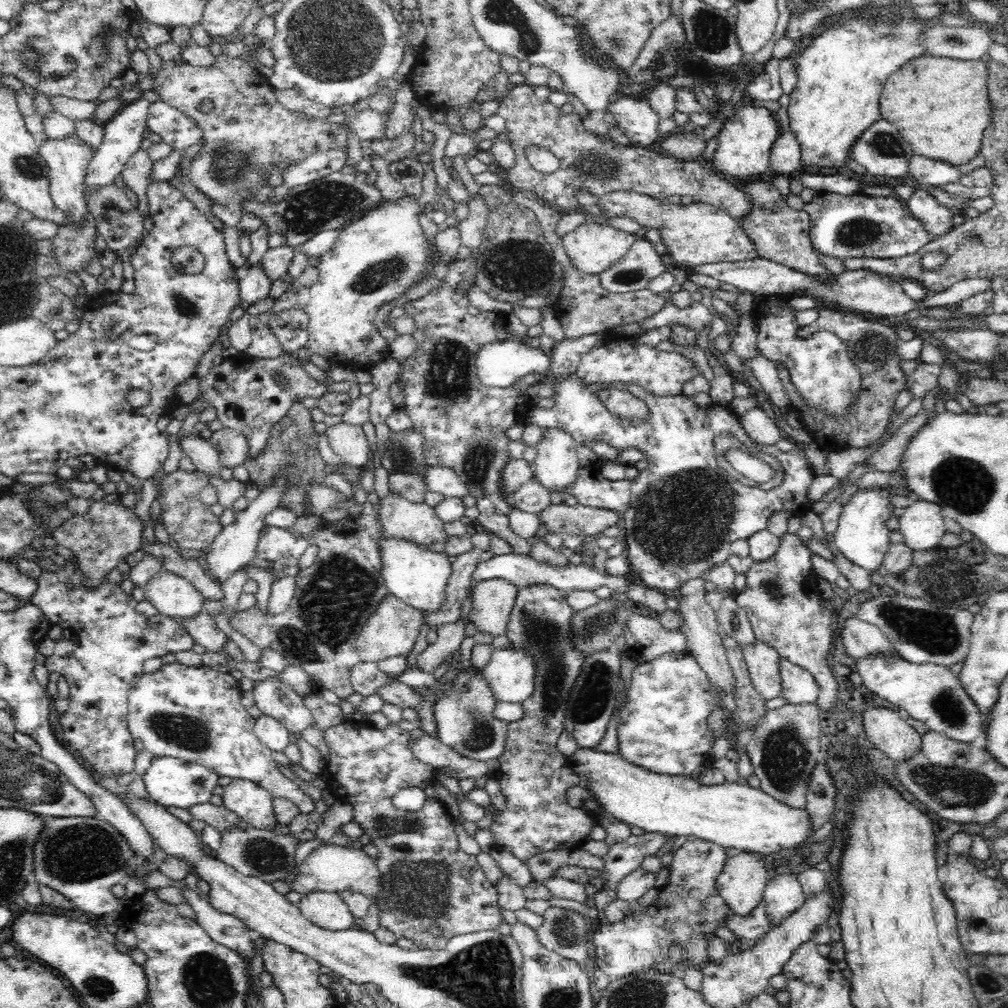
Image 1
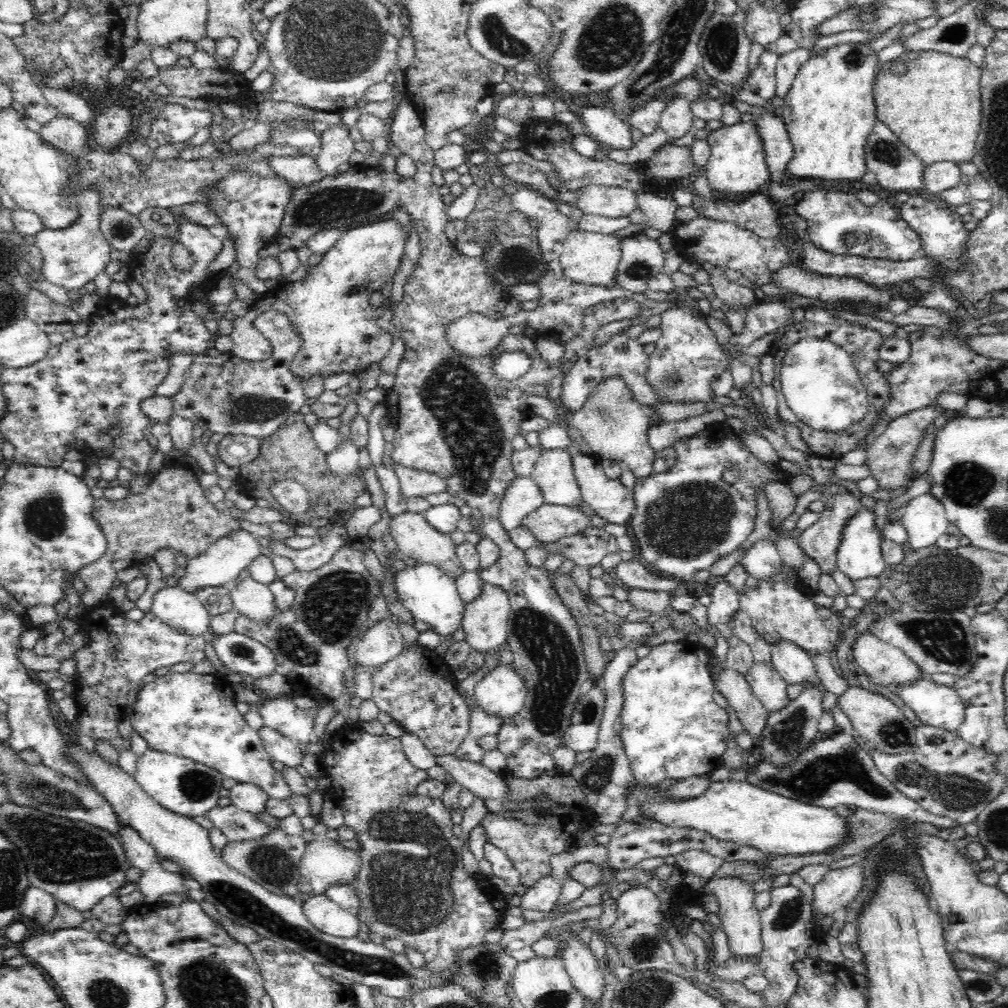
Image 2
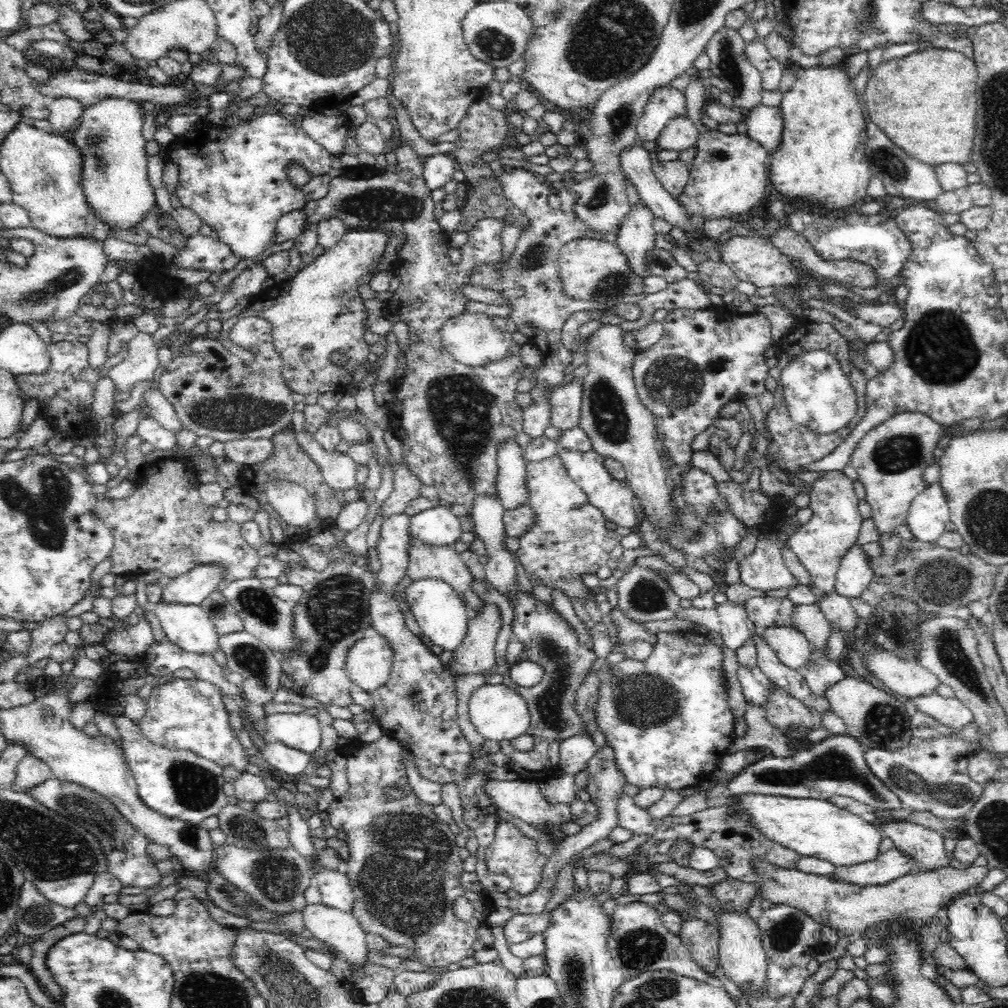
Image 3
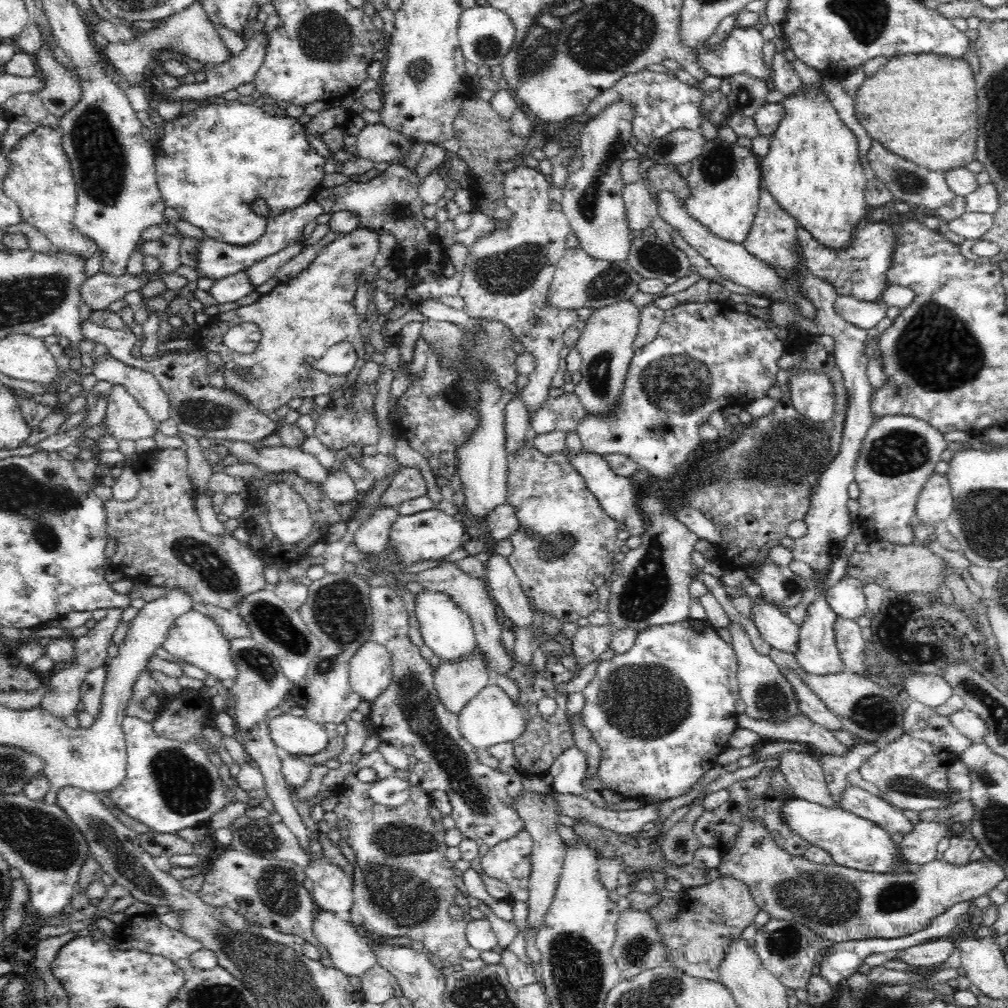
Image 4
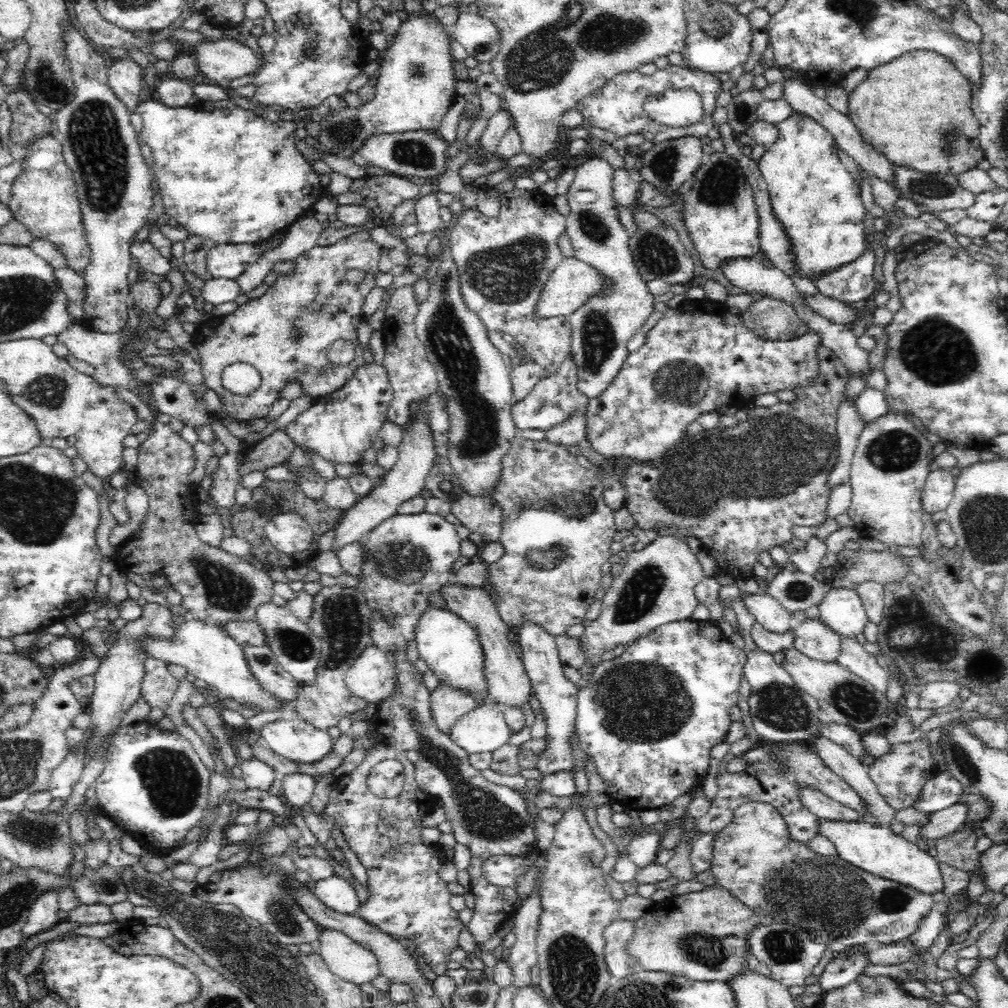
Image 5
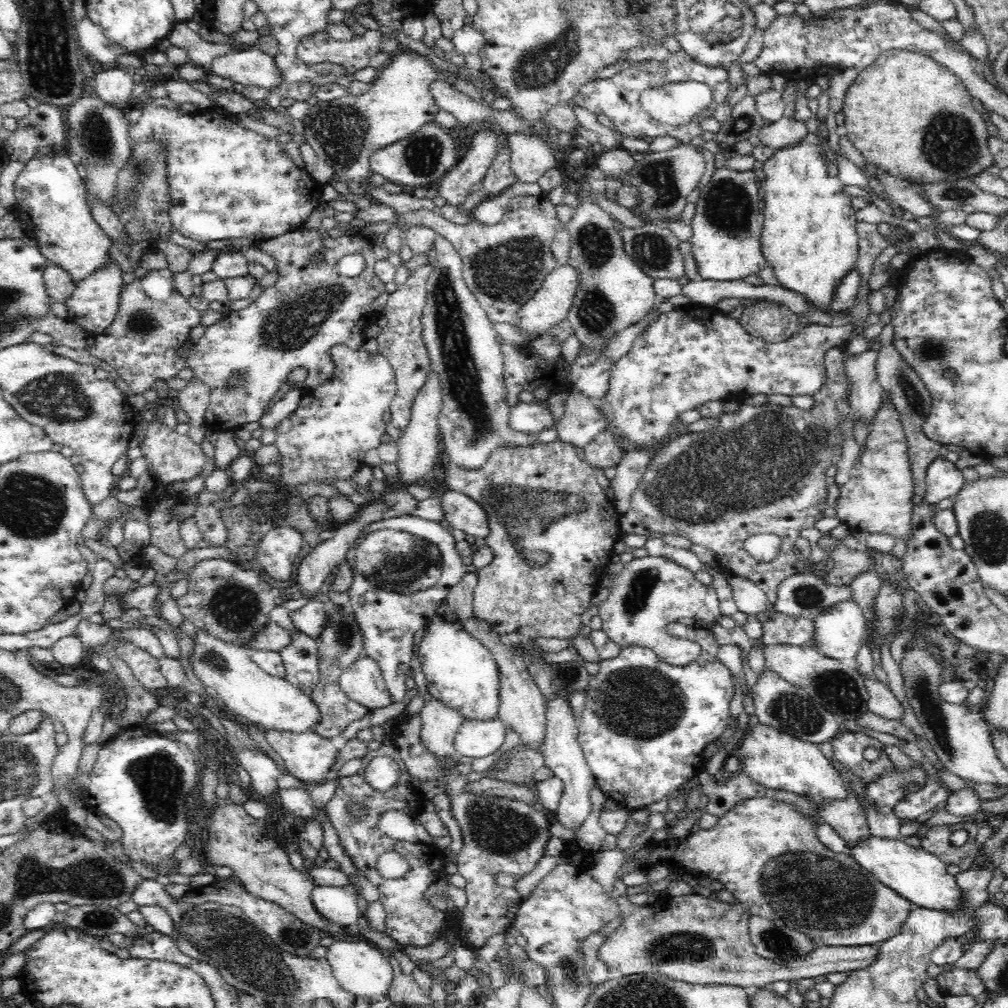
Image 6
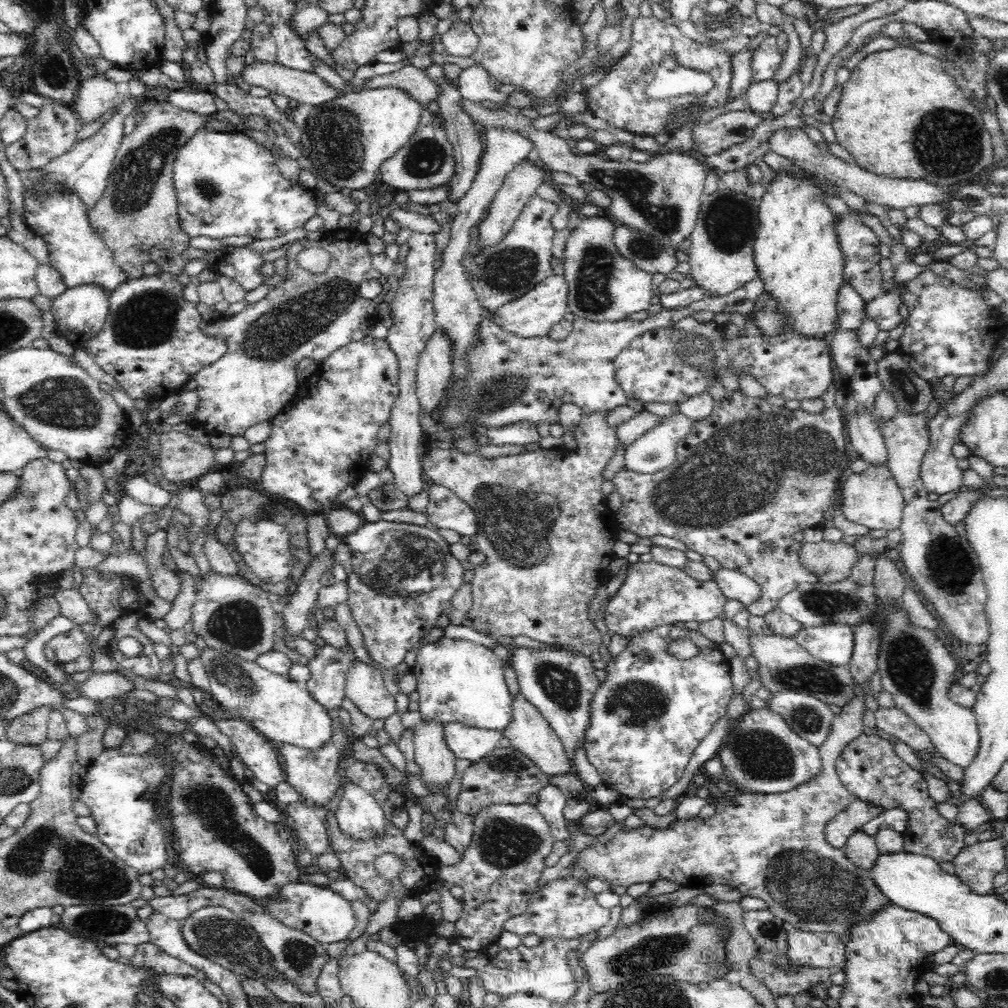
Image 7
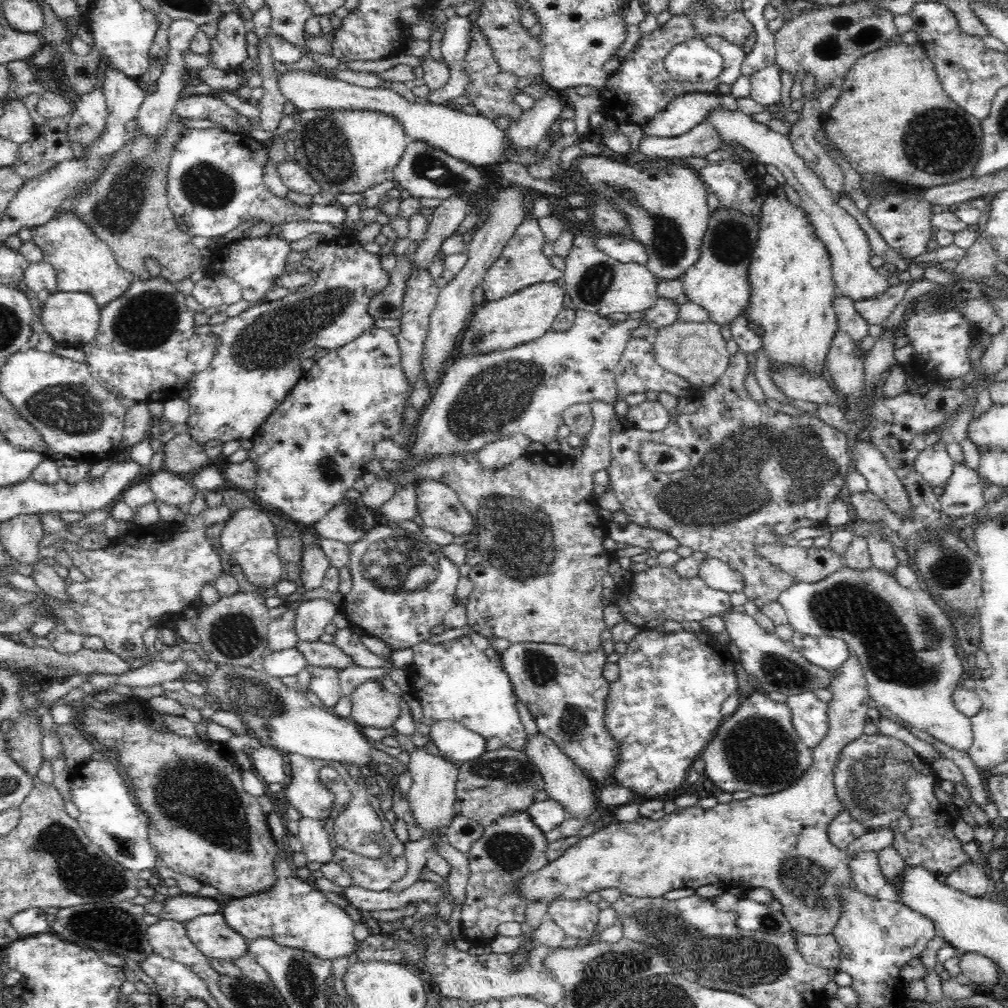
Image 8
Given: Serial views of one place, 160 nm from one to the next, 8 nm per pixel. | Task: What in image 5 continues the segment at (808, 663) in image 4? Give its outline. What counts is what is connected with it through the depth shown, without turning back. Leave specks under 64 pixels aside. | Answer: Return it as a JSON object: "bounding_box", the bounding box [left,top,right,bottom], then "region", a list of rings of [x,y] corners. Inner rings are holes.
{"bounding_box":[794,619,842,662],"region":[[[807,619],[796,624],[794,633],[794,647],[804,656],[812,660],[837,662],[842,638],[831,633],[820,619]]]}

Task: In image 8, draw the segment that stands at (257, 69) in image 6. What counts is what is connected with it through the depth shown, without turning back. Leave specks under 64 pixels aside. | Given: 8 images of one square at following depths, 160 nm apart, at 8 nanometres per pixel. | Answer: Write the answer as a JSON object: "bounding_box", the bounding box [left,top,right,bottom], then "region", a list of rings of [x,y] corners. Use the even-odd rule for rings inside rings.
{"bounding_box":[278,69,508,169],"region":[[[299,69],[280,73],[278,84],[281,93],[288,102],[295,106],[297,111],[368,111],[394,116],[395,120],[402,124],[403,131],[406,132],[410,141],[423,141],[441,149],[456,160],[465,161],[468,165],[480,169],[492,165],[496,166],[496,162],[500,162],[502,144],[504,144],[504,138],[508,138],[506,131],[500,130],[488,118],[480,115],[470,116],[470,114],[460,112],[457,107],[446,103],[443,105],[426,102],[412,104],[394,89],[358,86],[334,77],[326,77],[322,73],[312,73],[312,71]]]}

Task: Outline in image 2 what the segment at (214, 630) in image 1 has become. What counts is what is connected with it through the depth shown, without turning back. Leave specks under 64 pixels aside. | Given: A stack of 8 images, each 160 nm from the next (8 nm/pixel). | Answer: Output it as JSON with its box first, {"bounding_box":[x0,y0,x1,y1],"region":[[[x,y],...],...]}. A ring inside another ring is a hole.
{"bounding_box":[211,631,276,679],"region":[[[235,631],[211,635],[216,657],[226,669],[220,674],[227,676],[235,672],[255,679],[276,673],[274,654],[264,644]]]}

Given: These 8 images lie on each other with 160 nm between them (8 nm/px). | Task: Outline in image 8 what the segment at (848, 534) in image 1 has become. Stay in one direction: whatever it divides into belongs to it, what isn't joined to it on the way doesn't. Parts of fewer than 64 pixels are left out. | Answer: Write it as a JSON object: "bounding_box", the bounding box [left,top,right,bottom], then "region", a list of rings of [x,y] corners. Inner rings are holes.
{"bounding_box":[791,632,852,673],"region":[[[794,632],[791,644],[802,654],[803,658],[806,658],[806,661],[833,673],[840,670],[852,654],[842,639],[832,636],[821,636],[819,639]]]}

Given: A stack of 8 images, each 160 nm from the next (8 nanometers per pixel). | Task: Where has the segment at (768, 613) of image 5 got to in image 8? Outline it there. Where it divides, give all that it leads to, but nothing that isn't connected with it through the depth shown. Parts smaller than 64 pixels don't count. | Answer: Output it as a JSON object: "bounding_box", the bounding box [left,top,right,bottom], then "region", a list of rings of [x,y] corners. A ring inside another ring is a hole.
{"bounding_box":[698,556,744,595],"region":[[[708,556],[698,564],[698,576],[713,590],[720,590],[732,595],[744,590],[742,575],[736,572],[729,564]]]}

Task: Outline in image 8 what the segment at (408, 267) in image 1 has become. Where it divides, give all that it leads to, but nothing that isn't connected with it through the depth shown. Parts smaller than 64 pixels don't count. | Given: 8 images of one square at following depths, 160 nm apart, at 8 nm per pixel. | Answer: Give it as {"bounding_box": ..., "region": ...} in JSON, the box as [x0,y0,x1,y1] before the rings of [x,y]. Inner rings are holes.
{"bounding_box":[186,232,391,445],"region":[[[345,232],[336,241],[324,240],[318,246],[306,250],[301,268],[312,268],[317,272],[317,278],[305,292],[290,291],[282,299],[262,301],[237,316],[228,317],[221,324],[207,323],[195,327],[194,331],[199,335],[214,335],[216,346],[214,360],[208,368],[191,377],[186,388],[191,393],[187,400],[190,416],[186,422],[186,433],[194,441],[204,445],[208,440],[222,440],[225,443],[251,439],[257,428],[266,422],[266,418],[299,382],[304,372],[299,359],[302,352],[308,348],[322,347],[336,350],[374,326],[368,306],[372,298],[388,286],[391,273],[382,269],[381,256],[373,256],[363,250],[352,232]]]}

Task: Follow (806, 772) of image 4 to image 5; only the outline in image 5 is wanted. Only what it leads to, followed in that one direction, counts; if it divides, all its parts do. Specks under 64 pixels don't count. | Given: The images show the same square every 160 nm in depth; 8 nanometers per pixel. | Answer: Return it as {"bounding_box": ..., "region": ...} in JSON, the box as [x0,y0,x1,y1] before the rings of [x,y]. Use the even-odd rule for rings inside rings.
{"bounding_box":[799,787,862,821],"region":[[[799,787],[800,802],[816,815],[818,819],[834,821],[855,821],[862,819],[862,815],[849,806],[838,804],[829,796],[822,794],[812,787]]]}

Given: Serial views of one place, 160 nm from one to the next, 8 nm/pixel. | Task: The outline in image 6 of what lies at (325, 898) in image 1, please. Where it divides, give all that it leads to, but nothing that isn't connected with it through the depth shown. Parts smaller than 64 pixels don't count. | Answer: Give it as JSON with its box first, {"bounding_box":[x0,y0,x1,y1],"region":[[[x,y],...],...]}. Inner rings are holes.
{"bounding_box":[325,938,394,1003],"region":[[[337,938],[327,947],[325,958],[331,966],[335,979],[344,990],[371,1003],[387,998],[388,988],[394,978],[393,968],[388,962],[387,953],[371,942],[363,939]]]}

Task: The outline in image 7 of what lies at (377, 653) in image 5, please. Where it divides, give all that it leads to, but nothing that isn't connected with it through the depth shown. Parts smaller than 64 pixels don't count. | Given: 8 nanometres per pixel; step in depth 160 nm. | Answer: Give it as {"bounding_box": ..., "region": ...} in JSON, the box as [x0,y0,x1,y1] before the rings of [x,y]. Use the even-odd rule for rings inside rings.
{"bounding_box":[345,662,396,719],"region":[[[354,662],[345,678],[345,696],[371,719],[388,719],[396,709],[396,695],[390,694],[382,680],[382,669],[368,662]]]}

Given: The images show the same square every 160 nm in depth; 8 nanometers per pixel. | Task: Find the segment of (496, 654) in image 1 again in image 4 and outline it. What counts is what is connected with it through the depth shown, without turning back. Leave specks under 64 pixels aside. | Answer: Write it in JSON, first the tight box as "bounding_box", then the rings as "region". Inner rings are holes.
{"bounding_box":[458,680,527,751],"region":[[[493,680],[466,704],[458,716],[461,736],[476,751],[486,750],[489,746],[502,744],[502,742],[514,742],[527,728],[527,721],[520,705]]]}

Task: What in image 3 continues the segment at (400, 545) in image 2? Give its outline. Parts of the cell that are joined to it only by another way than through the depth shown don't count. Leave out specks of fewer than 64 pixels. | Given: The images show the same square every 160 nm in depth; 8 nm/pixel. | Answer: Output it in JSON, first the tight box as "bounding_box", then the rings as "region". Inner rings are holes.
{"bounding_box":[407,536,486,613],"region":[[[410,536],[407,546],[409,554],[407,575],[412,578],[412,581],[442,580],[443,582],[450,584],[450,587],[454,588],[455,592],[458,592],[458,595],[462,598],[462,601],[466,606],[472,606],[472,609],[477,613],[482,612],[482,608],[486,606],[486,603],[472,591],[470,584],[472,584],[474,578],[469,572],[466,563],[462,560],[462,557],[460,556],[461,553],[454,549],[454,545],[443,547],[428,545],[424,543],[422,539]]]}

